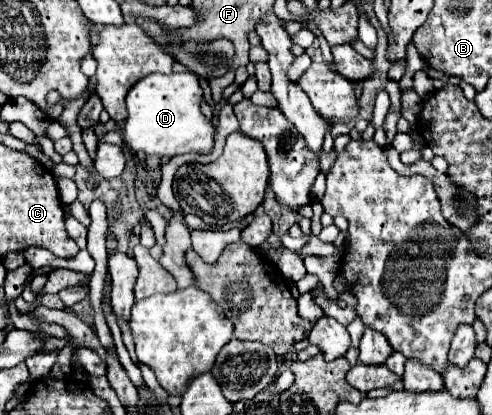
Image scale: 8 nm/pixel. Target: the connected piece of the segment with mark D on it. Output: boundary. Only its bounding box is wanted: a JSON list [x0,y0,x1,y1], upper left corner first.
[123,74,213,158]

